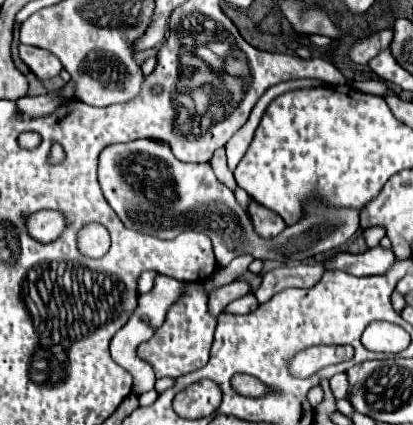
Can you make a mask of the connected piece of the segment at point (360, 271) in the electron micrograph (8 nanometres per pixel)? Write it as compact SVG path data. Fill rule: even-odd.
M374 247L366 253L338 253L330 261L330 269L342 269L346 273L352 273L356 277L370 277L370 275L384 275L392 269L396 263L396 255L392 249Z

